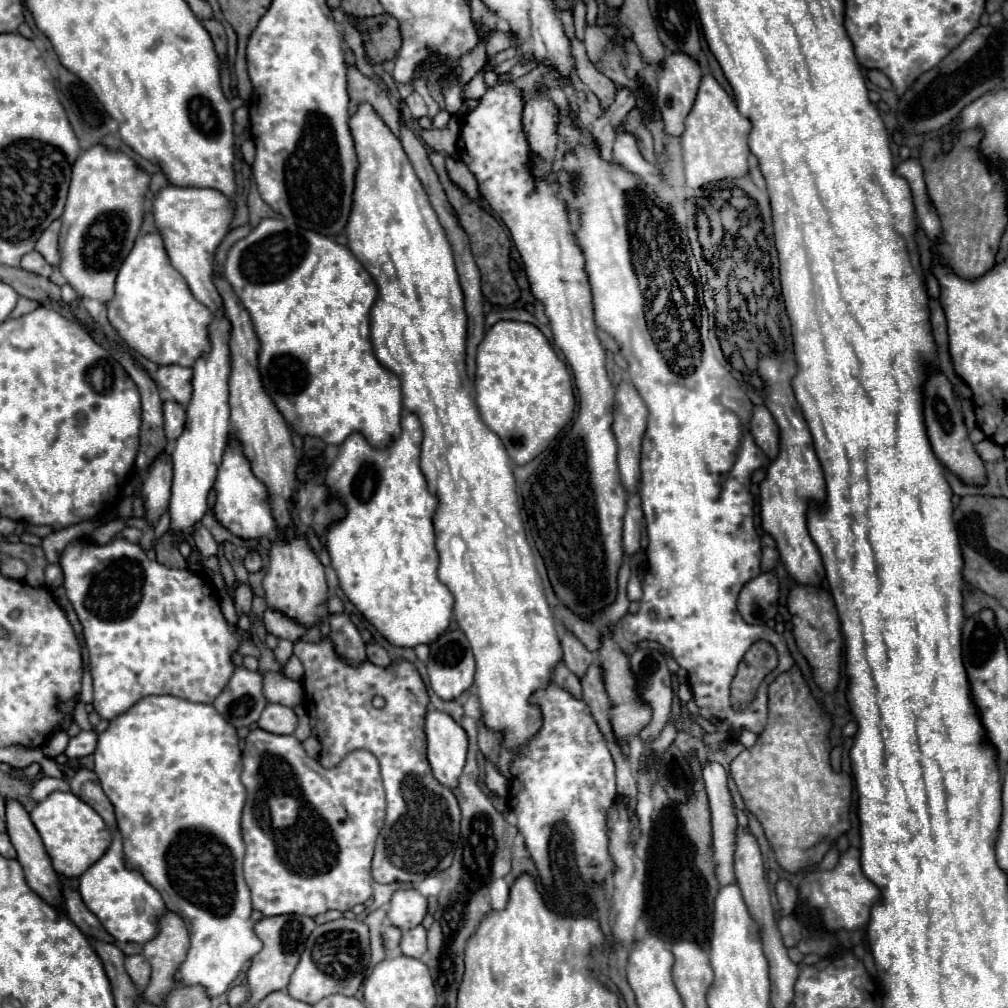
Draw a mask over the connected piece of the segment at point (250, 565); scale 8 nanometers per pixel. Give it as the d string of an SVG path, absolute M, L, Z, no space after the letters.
M256 550L248 552L248 556L244 558L244 566L246 566L248 572L258 572L258 570L262 568L262 558L260 558L260 554L258 554Z

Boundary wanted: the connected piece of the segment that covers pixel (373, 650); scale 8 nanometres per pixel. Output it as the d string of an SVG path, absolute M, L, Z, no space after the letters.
M374 640L366 646L366 654L368 654L368 660L374 662L374 664L378 664L378 666L388 666L390 664L388 652L378 642L374 642Z

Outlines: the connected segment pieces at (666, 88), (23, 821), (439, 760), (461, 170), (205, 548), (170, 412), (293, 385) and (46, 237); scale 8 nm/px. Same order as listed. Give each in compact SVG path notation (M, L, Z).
M670 52L664 58L660 80L658 80L658 98L656 98L656 104L658 104L658 110L662 114L662 120L664 120L664 126L666 126L668 134L680 136L684 132L684 118L688 116L688 112L690 112L690 108L694 104L700 78L702 78L702 68L700 68L698 60L692 58L690 54Z
M8 798L6 800L6 832L18 852L18 862L22 864L24 868L24 876L26 876L26 882L28 886L40 894L48 904L54 904L54 906L62 906L64 900L62 900L62 894L60 894L60 882L58 882L58 874L54 872L52 864L50 864L50 856L46 854L44 850L44 844L42 844L42 838L36 830L36 826L32 824L30 820L30 814L24 810L24 806L20 802L16 802L14 798Z
M428 710L426 738L428 762L434 776L444 786L454 788L466 764L468 736L464 734L464 728L450 714L444 714L440 710Z
M452 158L446 160L446 170L448 170L450 180L452 180L456 186L460 186L460 188L468 194L470 200L478 202L478 200L480 200L480 192L478 192L474 174L466 168L466 164L454 164L454 162L458 162L458 160L452 160Z
M200 522L192 528L192 538L194 538L194 544L196 544L196 548L200 550L200 554L202 554L204 558L208 558L208 556L216 556L216 552L218 552L218 544L216 544L214 536L212 536Z
M174 400L164 402L164 432L166 432L166 438L176 440L182 434L184 424L186 424L186 410Z
M264 218L246 238L238 240L226 258L226 266L224 266L224 276L226 280L232 284L234 292L238 294L238 298L242 300L244 308L250 312L252 322L254 322L254 330L260 338L260 376L262 376L262 384L266 388L266 392L270 394L270 398L274 400L274 404L278 406L278 410L282 412L282 416L286 418L286 422L290 426L294 426L294 430L300 436L316 436L320 440L324 440L326 444L342 444L346 436L350 436L352 432L360 432L374 448L386 448L394 438L398 438L400 434L400 414L402 414L402 392L400 392L400 378L386 370L374 356L372 350L372 342L370 342L370 308L378 296L378 288L372 282L372 276L364 270L364 266L360 266L360 262L354 258L354 254L334 242L332 238L324 236L324 234L316 234L314 230L304 230L298 228L294 222L282 220L282 218Z
M62 220L52 222L52 226L48 226L48 230L44 230L44 234L38 238L36 242L36 250L46 258L48 264L56 266L60 262L60 252L58 252L58 234L60 234L60 226Z

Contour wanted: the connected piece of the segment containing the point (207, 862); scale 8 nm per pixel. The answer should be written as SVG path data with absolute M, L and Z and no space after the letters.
M146 696L140 702L136 702L130 710L126 710L124 714L116 716L114 720L110 720L110 726L106 732L102 732L98 736L98 746L94 752L94 772L100 778L102 790L104 794L110 798L110 802L114 804L114 812L116 812L116 822L118 822L118 830L122 834L122 842L124 842L124 860L128 862L128 866L132 866L132 870L140 870L140 874L144 874L146 882L152 884L160 896L164 898L164 904L170 912L178 914L180 918L184 918L188 932L190 932L190 950L186 960L182 962L176 978L180 980L182 986L190 986L190 984L200 984L206 988L208 996L220 996L224 994L232 980L240 974L242 966L260 952L260 938L256 938L254 932L254 922L252 922L252 902L250 902L250 890L244 882L244 874L242 874L242 860L244 860L244 838L240 834L240 818L242 818L242 808L244 808L244 784L240 782L240 774L242 774L242 758L240 758L240 746L238 746L240 738L236 734L236 728L222 716L216 714L216 708L212 704L194 704L176 696Z

